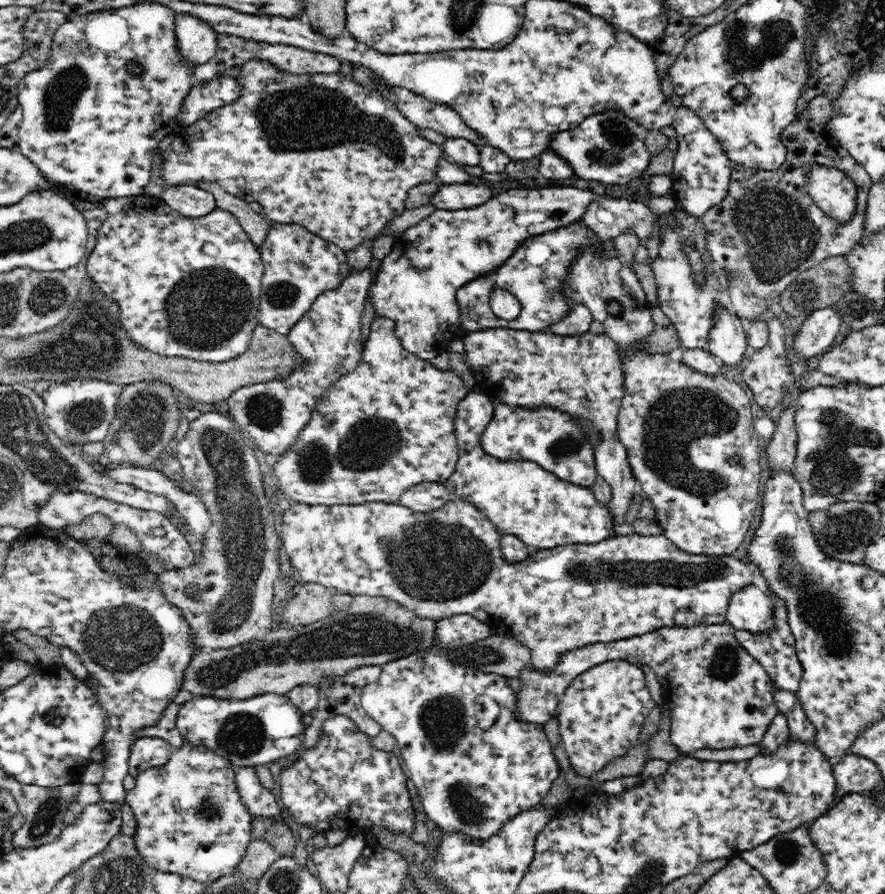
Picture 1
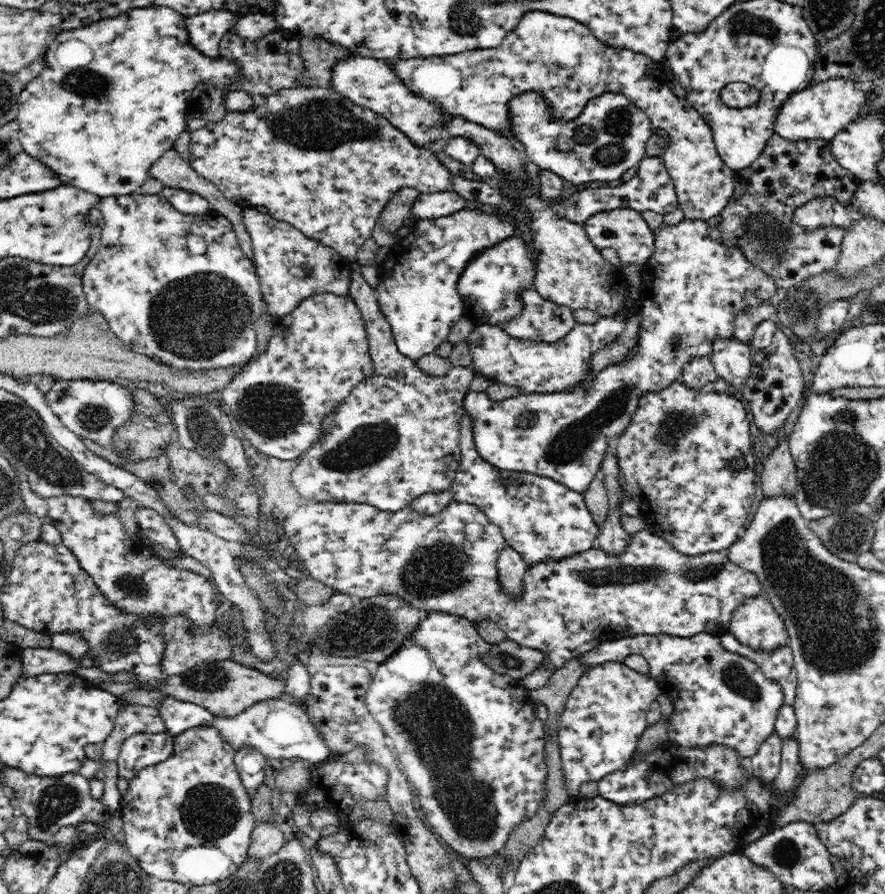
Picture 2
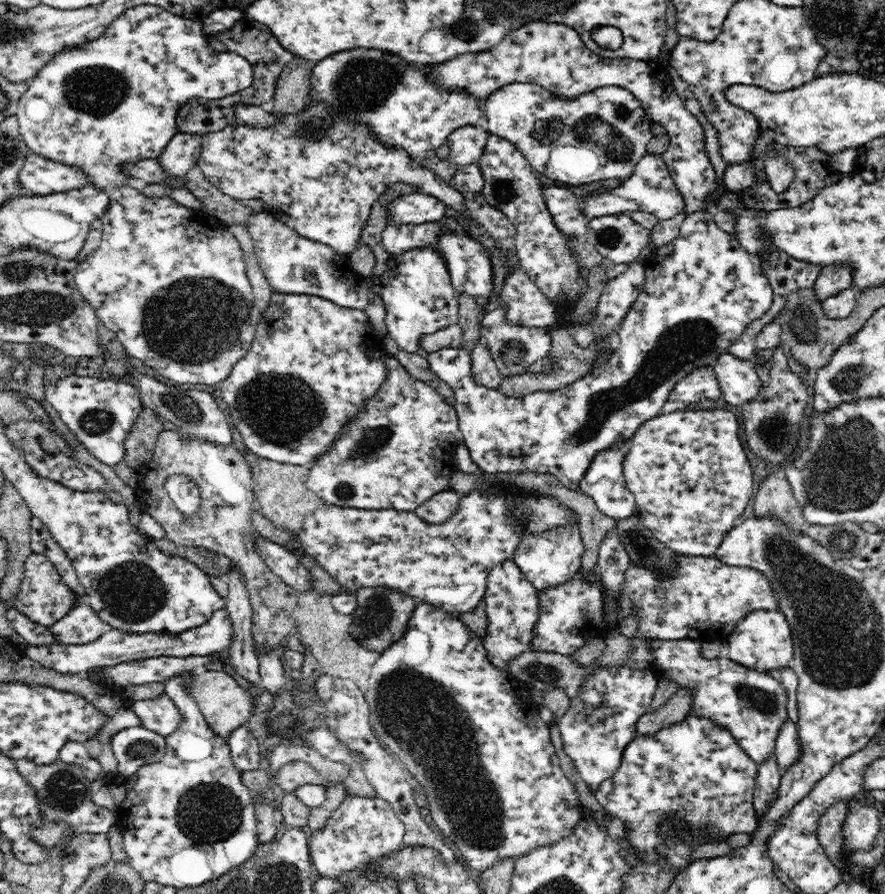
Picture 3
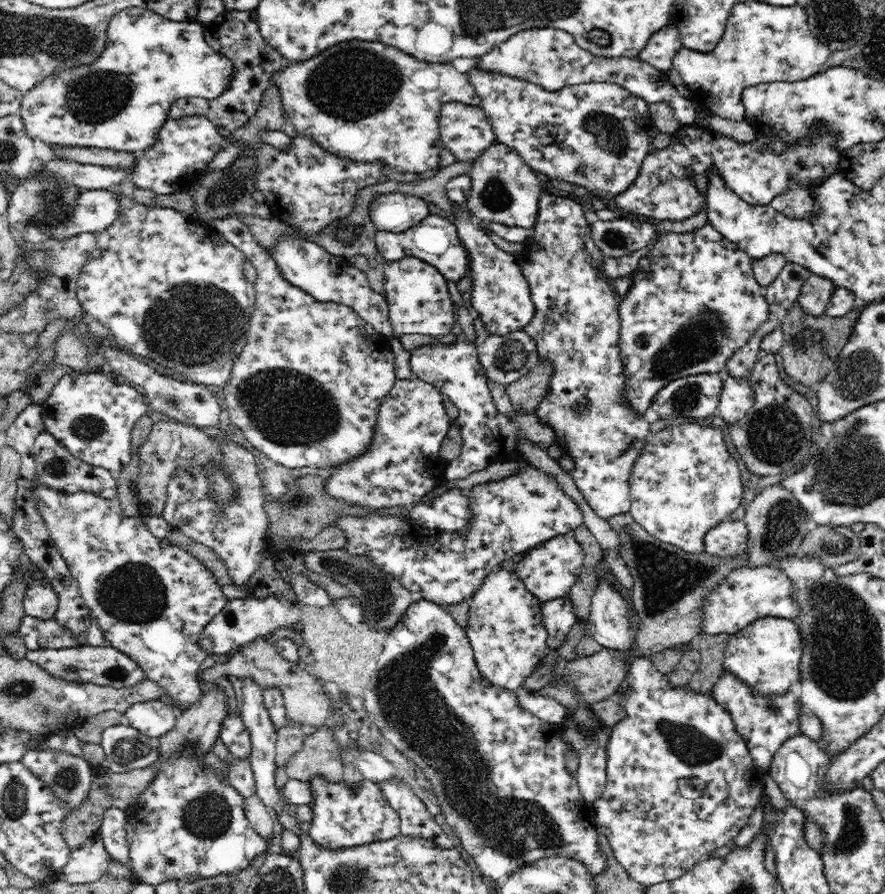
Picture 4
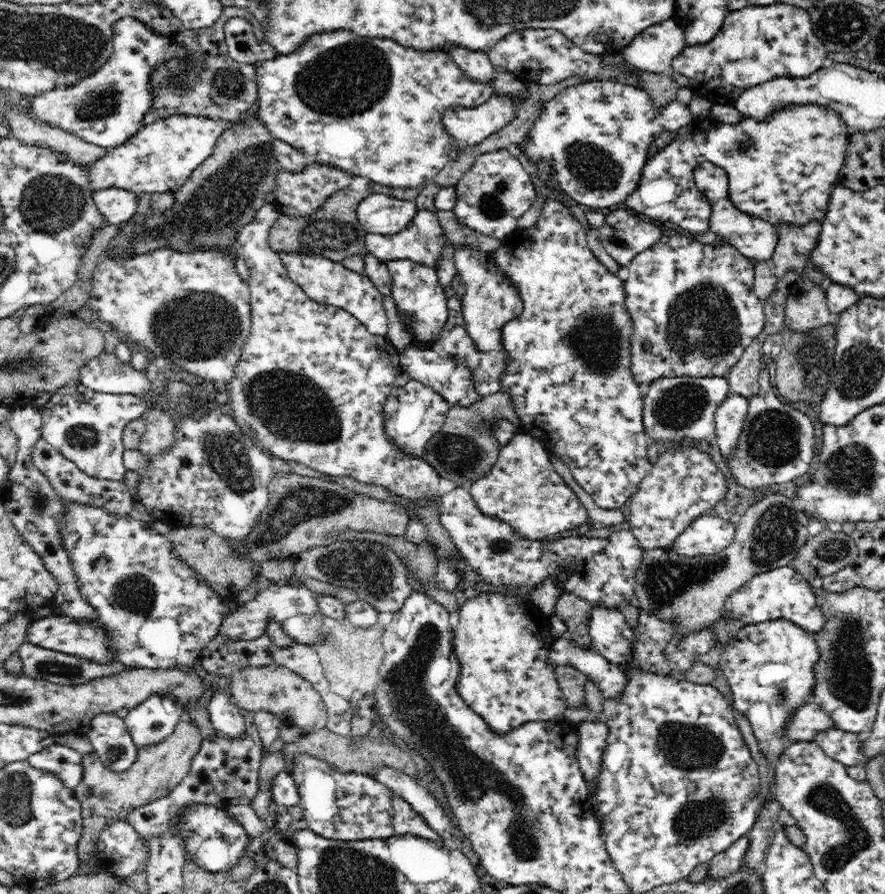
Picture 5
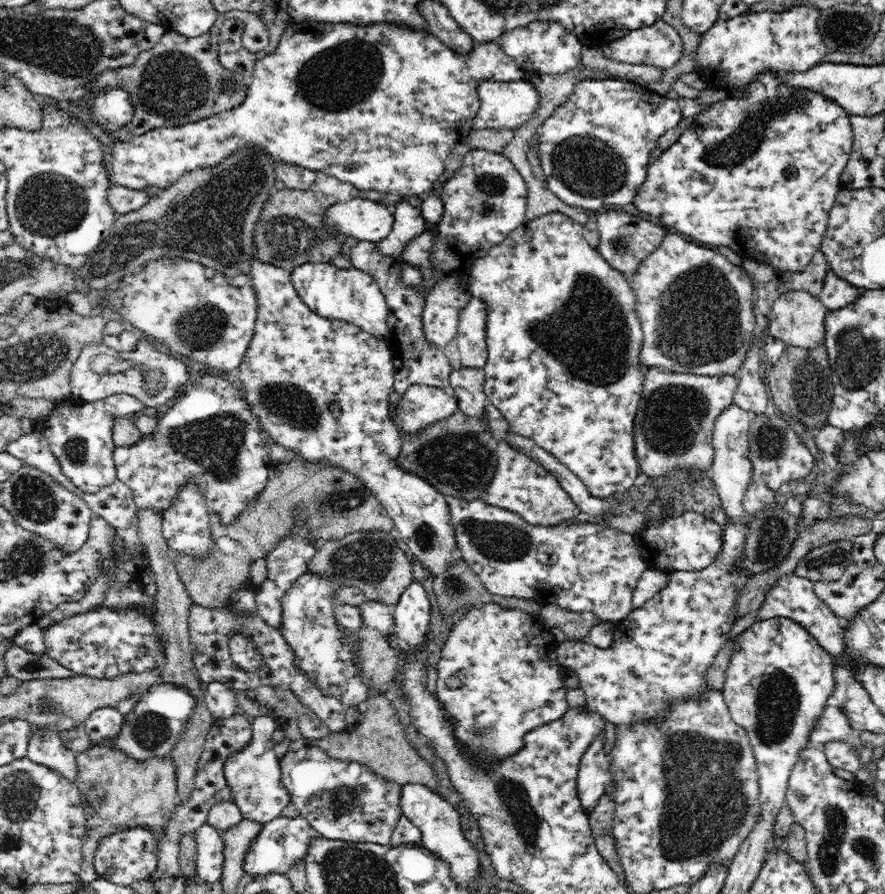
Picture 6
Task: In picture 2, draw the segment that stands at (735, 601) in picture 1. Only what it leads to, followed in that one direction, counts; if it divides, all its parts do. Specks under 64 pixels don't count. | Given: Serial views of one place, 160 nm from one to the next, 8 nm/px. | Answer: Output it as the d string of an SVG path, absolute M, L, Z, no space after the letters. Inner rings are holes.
M765 595L745 597L737 605L729 632L748 648L772 651L789 642L785 621Z

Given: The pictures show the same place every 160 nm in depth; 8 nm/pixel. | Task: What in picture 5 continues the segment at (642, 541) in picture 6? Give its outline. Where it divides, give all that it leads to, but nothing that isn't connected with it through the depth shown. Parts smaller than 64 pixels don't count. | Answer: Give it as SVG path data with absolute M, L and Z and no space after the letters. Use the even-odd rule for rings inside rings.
M711 514L700 517L670 547L684 557L709 556L732 545L736 526Z

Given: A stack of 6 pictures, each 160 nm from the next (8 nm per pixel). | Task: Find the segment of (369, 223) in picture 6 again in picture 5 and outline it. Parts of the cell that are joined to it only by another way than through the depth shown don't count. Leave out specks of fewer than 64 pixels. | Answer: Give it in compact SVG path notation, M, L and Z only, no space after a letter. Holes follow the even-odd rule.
M382 193L369 194L356 207L357 221L367 234L393 235L403 231L418 212L416 203Z

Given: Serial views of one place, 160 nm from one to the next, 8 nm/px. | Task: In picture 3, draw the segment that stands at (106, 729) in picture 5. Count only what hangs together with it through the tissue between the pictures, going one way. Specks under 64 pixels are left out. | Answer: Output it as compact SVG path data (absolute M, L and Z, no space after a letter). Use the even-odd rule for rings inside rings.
M142 725L120 730L111 738L111 745L118 760L118 772L124 777L132 777L141 767L160 761L167 749L164 736Z

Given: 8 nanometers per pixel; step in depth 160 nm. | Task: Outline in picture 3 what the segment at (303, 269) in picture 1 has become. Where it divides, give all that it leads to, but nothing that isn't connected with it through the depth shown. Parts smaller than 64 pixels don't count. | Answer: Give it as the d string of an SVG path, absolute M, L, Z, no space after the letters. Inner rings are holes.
M266 212L252 213L245 226L252 236L256 260L272 290L286 295L312 295L335 301L344 308L364 311L370 302L366 277L353 269L349 255L337 253L327 244L300 236L294 229Z

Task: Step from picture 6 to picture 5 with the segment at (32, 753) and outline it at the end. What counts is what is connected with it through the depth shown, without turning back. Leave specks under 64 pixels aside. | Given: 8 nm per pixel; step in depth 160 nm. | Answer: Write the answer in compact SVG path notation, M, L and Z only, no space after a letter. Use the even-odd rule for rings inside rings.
M57 742L31 754L27 762L33 768L56 775L68 790L74 790L83 779L82 754Z

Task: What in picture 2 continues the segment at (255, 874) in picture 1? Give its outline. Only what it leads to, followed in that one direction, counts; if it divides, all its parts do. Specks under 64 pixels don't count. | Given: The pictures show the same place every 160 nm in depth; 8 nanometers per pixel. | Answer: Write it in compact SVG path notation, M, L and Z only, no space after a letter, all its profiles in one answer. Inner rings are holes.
M256 822L251 834L247 857L262 860L264 857L276 854L284 846L284 842L286 842L284 834L276 822Z

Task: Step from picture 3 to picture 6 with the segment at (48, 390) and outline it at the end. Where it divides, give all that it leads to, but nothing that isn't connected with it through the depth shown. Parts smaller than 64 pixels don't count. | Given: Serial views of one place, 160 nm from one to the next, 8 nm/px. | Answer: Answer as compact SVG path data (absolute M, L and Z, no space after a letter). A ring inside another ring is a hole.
M124 393L94 401L82 400L71 394L69 398L58 401L55 408L46 414L41 420L42 433L72 484L92 493L118 480L114 459L114 422L118 418L132 417L143 406L135 396Z

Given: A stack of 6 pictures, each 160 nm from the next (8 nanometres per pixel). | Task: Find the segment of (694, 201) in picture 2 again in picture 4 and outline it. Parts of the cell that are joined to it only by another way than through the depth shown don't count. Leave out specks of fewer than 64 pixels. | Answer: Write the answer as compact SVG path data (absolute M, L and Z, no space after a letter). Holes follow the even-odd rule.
M556 28L525 29L498 44L492 51L478 57L477 68L492 75L510 76L554 92L564 87L586 83L611 83L624 87L629 93L648 104L668 103L681 126L697 122L697 108L691 98L682 97L666 71L660 71L639 58L608 58L604 60L576 45L572 34Z

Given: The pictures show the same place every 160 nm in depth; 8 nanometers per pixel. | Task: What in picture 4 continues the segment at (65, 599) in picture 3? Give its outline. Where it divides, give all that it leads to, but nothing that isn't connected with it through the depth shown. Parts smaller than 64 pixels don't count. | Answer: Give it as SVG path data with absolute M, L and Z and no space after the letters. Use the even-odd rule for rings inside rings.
M30 564L29 572L31 575L23 598L25 614L36 619L55 619L55 612L59 607L58 593L39 566Z

